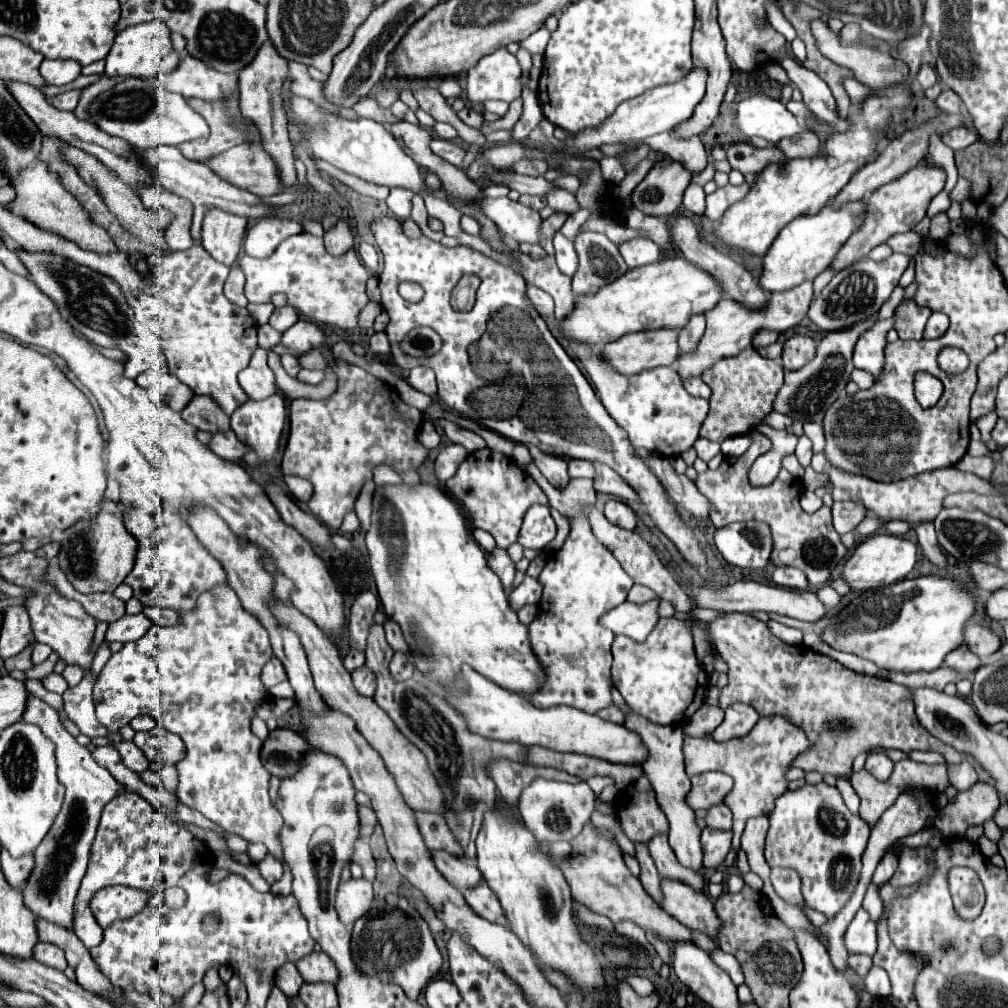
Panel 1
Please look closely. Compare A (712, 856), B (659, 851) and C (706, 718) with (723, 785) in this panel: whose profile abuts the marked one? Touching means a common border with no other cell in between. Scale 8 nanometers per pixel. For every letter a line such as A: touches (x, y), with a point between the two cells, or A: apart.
A: apart
B: apart
C: apart

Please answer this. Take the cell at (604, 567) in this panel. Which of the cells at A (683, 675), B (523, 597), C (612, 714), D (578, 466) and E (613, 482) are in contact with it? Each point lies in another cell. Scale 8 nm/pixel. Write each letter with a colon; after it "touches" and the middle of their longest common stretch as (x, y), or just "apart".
A: touches (612, 660)
B: touches (542, 590)
C: touches (604, 708)
D: touches (581, 477)
E: touches (593, 485)

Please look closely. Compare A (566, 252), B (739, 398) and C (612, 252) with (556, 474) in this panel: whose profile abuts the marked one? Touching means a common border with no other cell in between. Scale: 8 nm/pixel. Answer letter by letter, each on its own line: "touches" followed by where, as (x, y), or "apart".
A: apart
B: apart
C: apart

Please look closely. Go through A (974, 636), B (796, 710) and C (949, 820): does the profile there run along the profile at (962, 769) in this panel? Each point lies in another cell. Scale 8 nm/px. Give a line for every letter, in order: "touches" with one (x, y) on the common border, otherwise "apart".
A: apart
B: touches (955, 763)
C: touches (969, 787)

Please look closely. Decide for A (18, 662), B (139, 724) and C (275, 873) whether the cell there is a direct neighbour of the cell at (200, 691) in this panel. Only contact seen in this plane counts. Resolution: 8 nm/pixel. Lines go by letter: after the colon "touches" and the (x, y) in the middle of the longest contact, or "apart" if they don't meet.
A: apart
B: touches (144, 715)
C: touches (275, 855)

